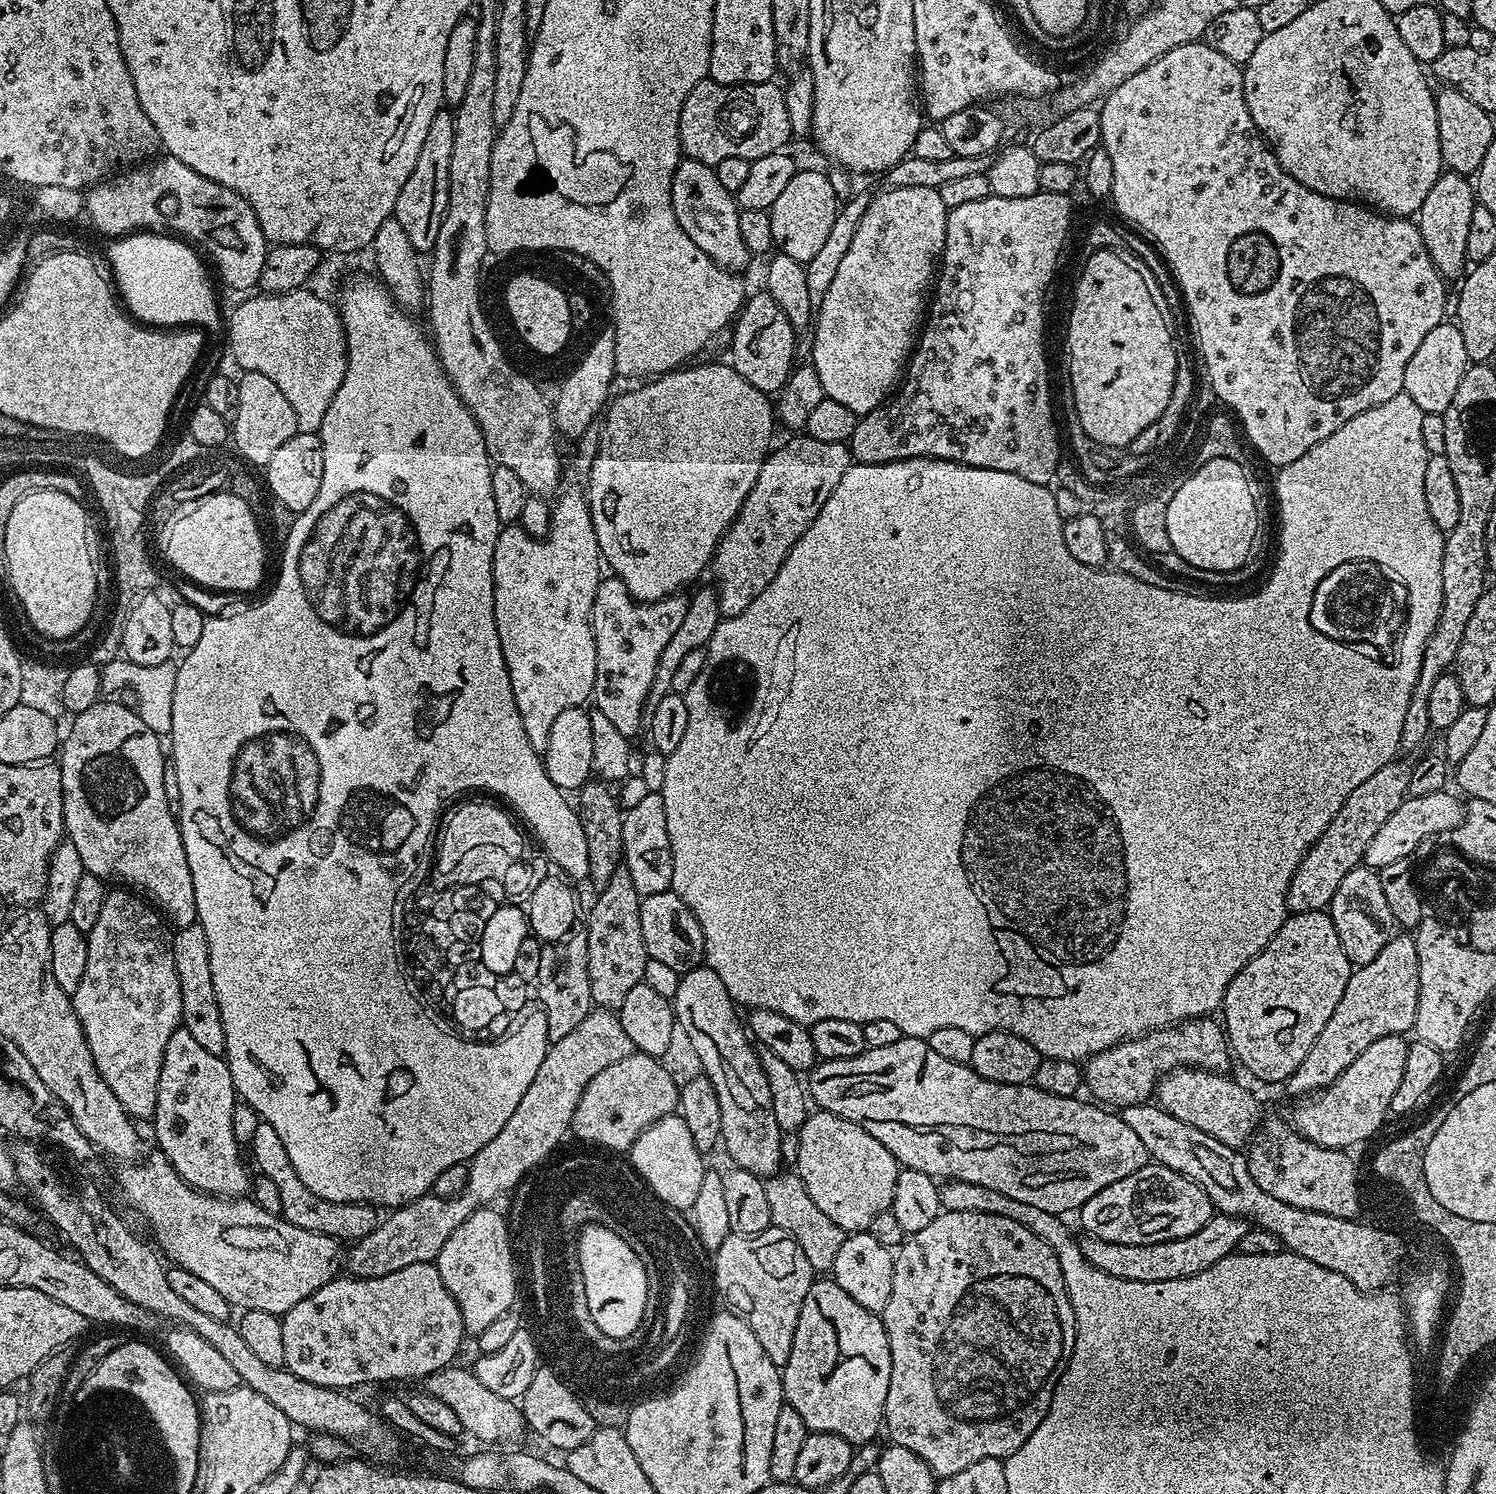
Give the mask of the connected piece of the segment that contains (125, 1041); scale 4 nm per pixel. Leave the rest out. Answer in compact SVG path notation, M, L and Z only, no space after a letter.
M109 891L107 898L102 902L102 911L98 913L98 922L94 922L94 926L86 933L88 949L86 950L86 970L82 974L82 982L78 982L78 990L74 990L70 994L72 1005L78 1014L78 1022L82 1022L82 1030L86 1034L86 1042L90 1046L94 1066L98 1066L98 1074L102 1074L102 1082L106 1082L106 1086L110 1086L110 1090L114 1090L114 1098L118 1098L118 1102L122 1102L122 1106L128 1111L129 1117L135 1118L137 1121L151 1121L155 1117L158 1074L162 1074L162 1054L166 1054L166 1042L170 1042L170 1034L174 1034L174 1030L181 1027L182 1024L180 1019L182 990L178 986L178 970L174 970L174 950L172 949L170 932L164 929L163 923L165 924L165 921L162 919L161 913L147 899L137 895L135 891Z

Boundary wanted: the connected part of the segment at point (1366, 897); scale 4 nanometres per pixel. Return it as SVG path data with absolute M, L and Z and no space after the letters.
M1367 866L1350 870L1350 874L1342 878L1330 905L1330 915L1334 930L1338 930L1338 942L1342 942L1342 950L1346 950L1346 958L1353 966L1374 962L1382 946L1392 940L1398 928L1394 914L1390 914L1386 893L1382 890L1380 873Z

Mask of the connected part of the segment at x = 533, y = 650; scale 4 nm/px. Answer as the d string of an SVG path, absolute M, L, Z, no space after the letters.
M567 488L555 497L551 509L552 527L544 539L532 537L515 523L501 527L498 542L494 542L494 598L490 601L490 611L494 614L502 658L510 674L518 718L522 718L530 746L541 754L546 750L546 742L550 742L550 729L558 714L562 714L562 710L587 705L592 700L596 677L592 607L602 579L602 557L585 489Z

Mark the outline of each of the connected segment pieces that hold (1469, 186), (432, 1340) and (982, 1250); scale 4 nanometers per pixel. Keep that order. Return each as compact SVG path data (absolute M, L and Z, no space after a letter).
M1447 170L1441 171L1430 194L1426 194L1426 202L1422 202L1418 213L1422 240L1426 242L1426 250L1445 281L1456 282L1465 275L1469 263L1466 233L1470 231L1470 214L1474 214L1477 203L1473 181Z
M435 1263L406 1266L406 1270L394 1270L394 1274L386 1274L382 1278L357 1279L351 1274L337 1275L336 1279L326 1282L310 1298L302 1298L298 1306L294 1306L282 1317L282 1347L284 1349L284 1367L288 1371L298 1374L298 1378L306 1378L306 1382L314 1382L318 1386L338 1388L341 1390L356 1390L359 1384L384 1384L387 1380L416 1380L423 1381L425 1376L440 1372L453 1363L452 1360L460 1352L460 1343L466 1339L464 1319L458 1310L458 1302L446 1290L446 1282L438 1274Z
M941 1211L930 1226L911 1233L895 1253L894 1282L890 1286L890 1299L886 1302L882 1319L890 1342L890 1390L886 1390L883 1422L886 1436L887 1432L889 1436L887 1439L918 1454L918 1458L922 1458L938 1478L958 1474L958 1470L966 1470L966 1466L974 1466L974 1462L982 1462L982 1458L1004 1460L1020 1449L1022 1442L1038 1430L1038 1422L1042 1422L1050 1406L1056 1384L1068 1367L1076 1337L1074 1310L1062 1278L1060 1259L1052 1253L1046 1241L1034 1235L1024 1224L1010 1222L1010 1218L998 1214Z

